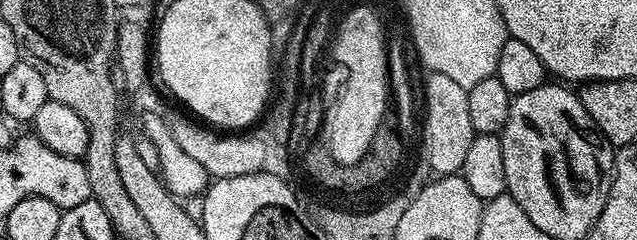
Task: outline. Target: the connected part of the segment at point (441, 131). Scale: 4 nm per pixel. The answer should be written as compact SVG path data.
M430 73L424 79L426 93L426 123L421 124L422 150L426 157L426 167L435 176L457 175L468 157L468 149L474 140L472 120L468 118L468 90L456 85L444 73Z

